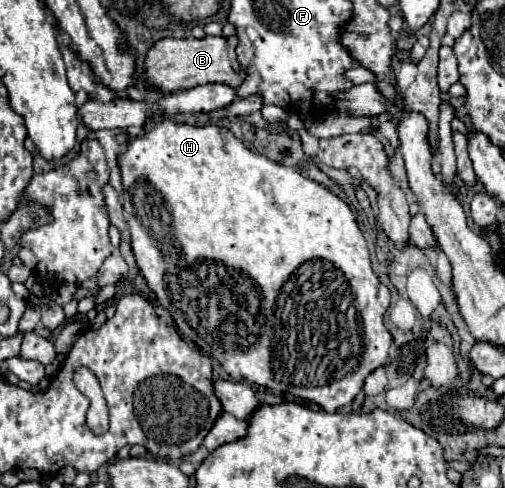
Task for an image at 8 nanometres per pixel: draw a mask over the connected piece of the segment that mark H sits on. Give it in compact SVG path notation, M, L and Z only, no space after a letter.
M172 120L152 122L142 136L134 136L128 140L126 150L118 158L118 168L122 176L122 206L132 234L132 252L138 258L138 268L146 278L148 288L156 294L158 302L172 314L174 324L178 326L182 336L194 342L206 356L218 360L234 380L246 380L250 384L266 386L268 390L282 394L286 392L294 398L314 402L326 412L336 412L342 406L352 404L352 400L362 390L364 380L376 368L388 364L388 348L394 338L384 326L384 314L390 306L392 294L372 270L368 244L356 224L350 206L332 190L302 176L294 168L282 166L262 154L252 152L228 128L220 128L214 124L192 126L176 124Z

